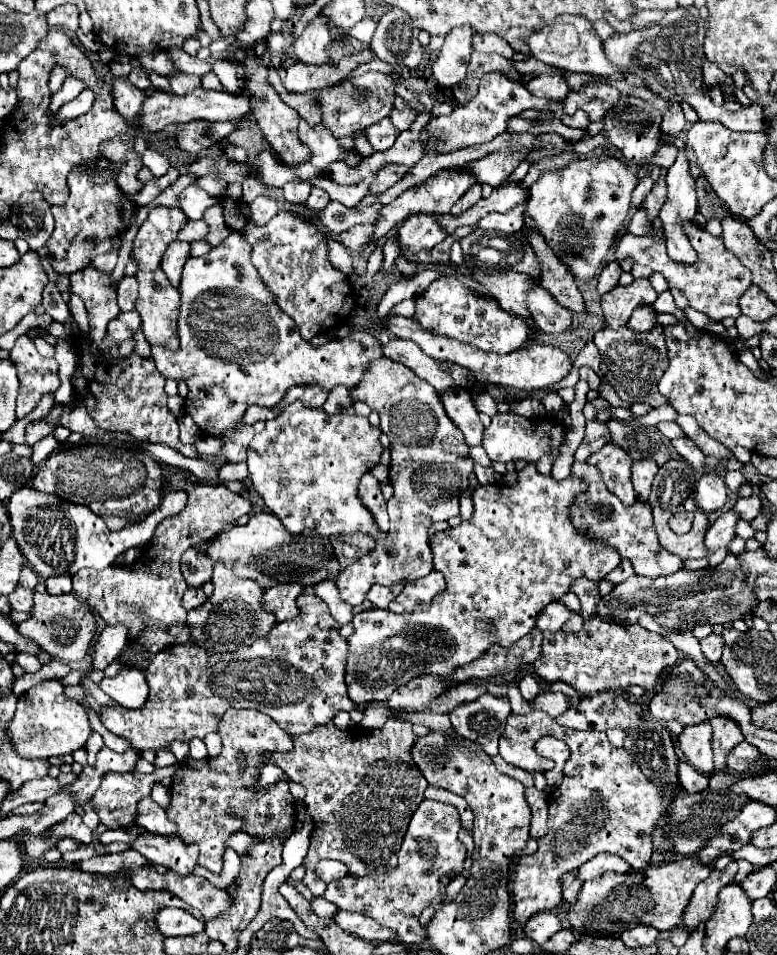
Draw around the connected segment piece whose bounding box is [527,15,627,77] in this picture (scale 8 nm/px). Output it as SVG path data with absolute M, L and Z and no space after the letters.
M561 15L555 19L555 23L549 23L541 31L533 33L527 41L531 53L535 59L553 65L553 67L563 67L567 71L577 71L577 73L591 73L591 75L623 75L627 69L619 69L619 65L611 65L609 57L605 55L603 41L595 33L593 25L579 17L579 15Z

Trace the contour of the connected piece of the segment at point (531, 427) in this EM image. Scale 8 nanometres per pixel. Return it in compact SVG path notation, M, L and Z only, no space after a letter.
M497 413L491 419L491 425L485 429L483 449L493 461L519 461L525 459L527 463L537 463L541 457L551 457L553 461L559 459L559 449L565 443L567 429L561 427L561 421L555 417L543 417L543 419L527 419L515 413Z

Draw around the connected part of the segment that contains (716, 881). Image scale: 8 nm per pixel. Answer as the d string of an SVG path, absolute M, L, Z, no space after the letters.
M731 861L727 865L727 869L719 871L719 869L713 869L711 875L701 881L685 909L685 915L683 915L683 925L685 927L699 927L701 923L705 923L713 909L715 909L715 903L717 903L717 893L723 885L731 883L733 881L733 875L737 873L737 861Z

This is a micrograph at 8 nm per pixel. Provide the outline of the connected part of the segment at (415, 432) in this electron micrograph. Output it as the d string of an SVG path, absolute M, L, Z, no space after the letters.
M379 359L373 361L369 371L365 373L363 381L359 383L357 389L353 389L353 399L355 402L367 403L373 411L377 411L380 417L380 428L383 433L387 433L391 441L391 465L389 465L389 481L393 485L393 497L387 501L389 507L389 517L391 517L391 551L385 551L381 545L377 545L367 557L361 557L359 561L353 561L347 569L341 571L339 575L339 591L341 599L359 605L365 599L365 593L371 589L371 585L381 583L381 585L397 585L407 579L419 579L425 577L427 573L433 571L431 565L431 547L427 543L427 529L435 521L447 521L455 515L459 515L459 497L463 491L469 489L469 475L473 473L475 461L469 455L469 447L463 439L463 433L459 433L459 427L447 417L443 409L443 401L439 401L437 389L415 375L409 367L403 363L391 361L391 359Z

